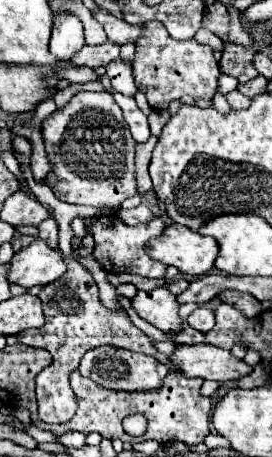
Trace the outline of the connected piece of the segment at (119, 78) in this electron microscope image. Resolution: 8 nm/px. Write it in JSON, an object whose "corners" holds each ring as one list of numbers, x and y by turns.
{"corners":[[117,58,111,64,107,64,107,76,113,82,113,88,125,96,135,96,137,86,133,82,133,70,131,70,131,60]]}

